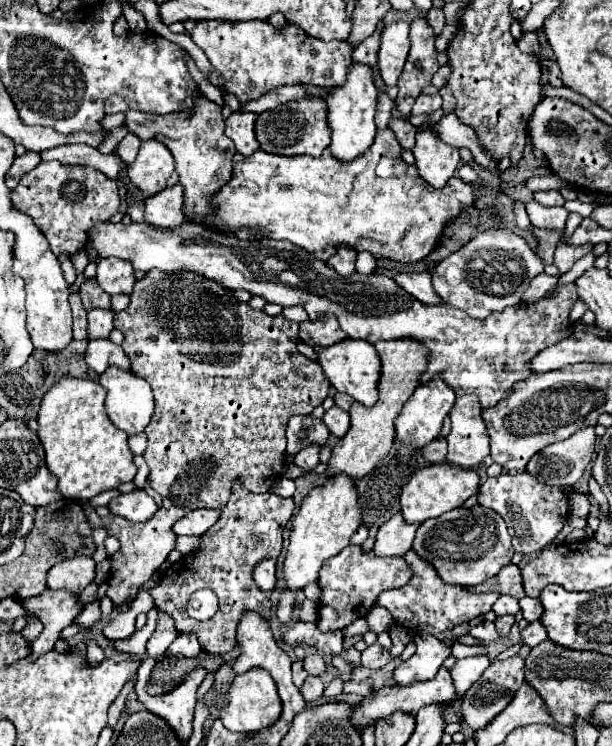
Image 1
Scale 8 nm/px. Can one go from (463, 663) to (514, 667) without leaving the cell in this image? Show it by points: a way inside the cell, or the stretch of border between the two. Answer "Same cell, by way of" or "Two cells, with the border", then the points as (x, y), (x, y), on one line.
Two cells, with the border (461, 701), (464, 694), (476, 682), (480, 681), (482, 674), (491, 664)

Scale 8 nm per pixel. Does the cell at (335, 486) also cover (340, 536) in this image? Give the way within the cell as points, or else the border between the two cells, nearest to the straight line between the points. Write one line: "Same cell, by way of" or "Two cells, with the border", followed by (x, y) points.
Same cell, by way of (344, 521)

